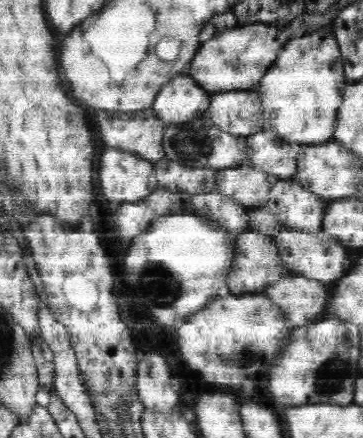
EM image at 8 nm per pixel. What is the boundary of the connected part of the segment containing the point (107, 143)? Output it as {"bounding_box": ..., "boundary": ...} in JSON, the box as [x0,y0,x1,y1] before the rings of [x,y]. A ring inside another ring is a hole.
{"bounding_box":[96,111,167,163],"boundary":[[[100,111],[96,119],[98,119],[98,131],[100,131],[100,139],[102,139],[104,147],[129,151],[153,163],[160,161],[165,156],[163,137],[167,125],[155,114],[152,117],[152,111],[150,113],[148,111],[138,111],[138,113]]]}

